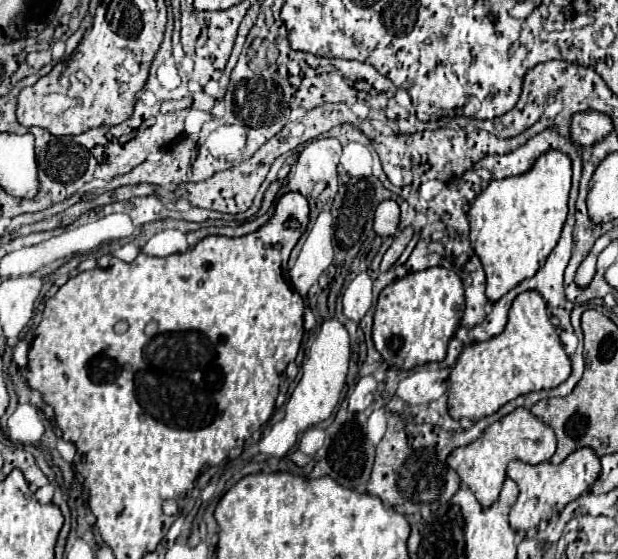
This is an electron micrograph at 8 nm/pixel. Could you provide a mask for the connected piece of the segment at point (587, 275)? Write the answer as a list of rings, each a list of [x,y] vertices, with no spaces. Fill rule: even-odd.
[[[595,244],[595,248],[591,250],[591,254],[581,262],[581,266],[579,266],[579,270],[577,270],[577,284],[579,286],[587,286],[589,282],[591,282],[591,278],[593,278],[593,274],[595,274],[595,262],[597,262],[597,256],[599,256],[599,252],[597,252],[597,244]]]

